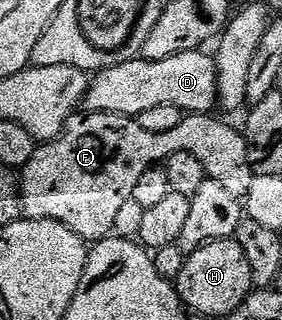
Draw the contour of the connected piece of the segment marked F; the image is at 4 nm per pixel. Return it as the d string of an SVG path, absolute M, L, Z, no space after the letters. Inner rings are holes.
M78 113L65 122L60 139L40 144L30 160L20 168L19 190L21 192L21 214L26 219L50 219L67 225L86 241L100 241L113 235L115 217L121 206L133 198L135 184L147 169L158 166L159 161L170 159L175 153L191 153L199 160L208 178L219 181L224 189L238 197L245 196L251 189L253 166L249 160L249 146L244 134L229 123L216 119L213 113L186 114L175 129L168 133L147 133L136 118L128 115L106 115L104 113Z

